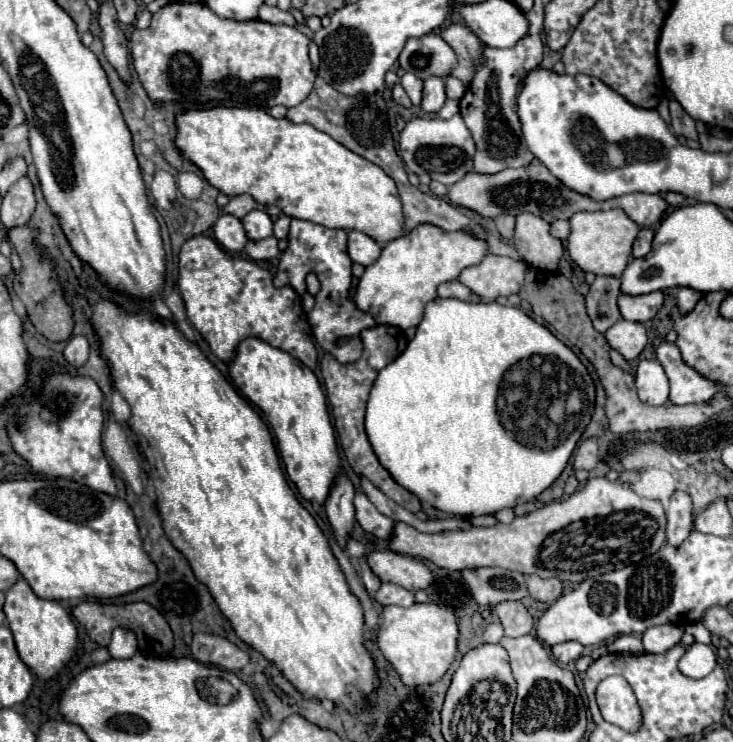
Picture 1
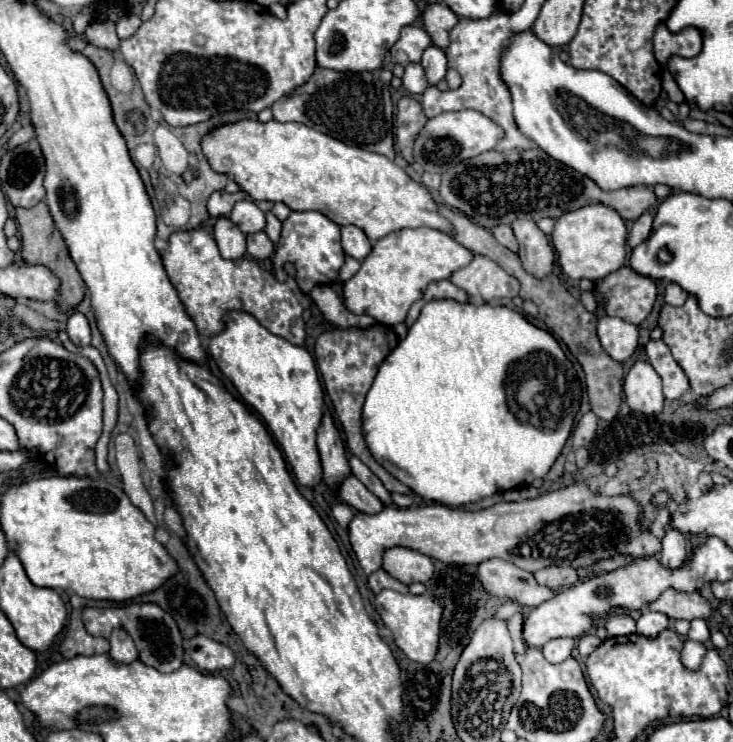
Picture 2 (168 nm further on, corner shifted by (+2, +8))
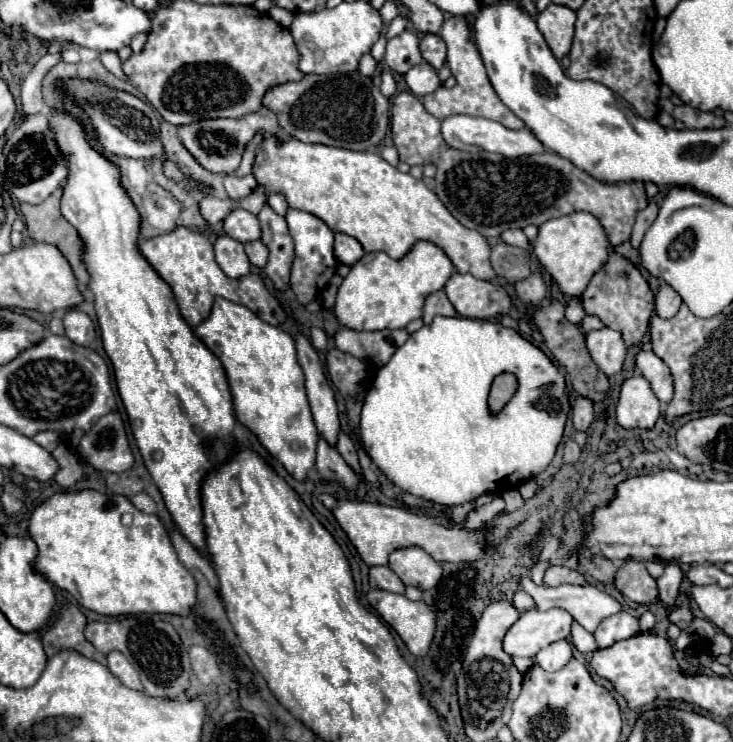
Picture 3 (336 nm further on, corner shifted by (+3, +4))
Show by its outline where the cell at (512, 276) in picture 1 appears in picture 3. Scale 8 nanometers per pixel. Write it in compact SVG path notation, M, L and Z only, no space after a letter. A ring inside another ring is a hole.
M455 272L443 290L463 318L487 320L511 310L511 298L499 284L477 280L471 274Z

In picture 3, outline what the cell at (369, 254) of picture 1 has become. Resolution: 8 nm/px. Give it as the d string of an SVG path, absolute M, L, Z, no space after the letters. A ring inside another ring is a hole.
M335 234L335 246L333 246L333 254L341 264L349 264L353 266L357 260L361 260L361 256L365 254L363 246L347 236L347 234Z

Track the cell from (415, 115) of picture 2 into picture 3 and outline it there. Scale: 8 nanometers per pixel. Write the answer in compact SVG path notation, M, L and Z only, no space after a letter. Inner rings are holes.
M401 92L393 98L391 138L399 160L409 166L433 164L437 168L435 194L439 200L463 226L477 230L485 238L499 236L509 228L525 228L527 224L541 226L551 218L573 212L589 212L601 222L609 244L617 248L631 238L635 216L647 206L643 182L599 182L551 150L521 158L455 150L441 136L441 120L431 116L411 92Z

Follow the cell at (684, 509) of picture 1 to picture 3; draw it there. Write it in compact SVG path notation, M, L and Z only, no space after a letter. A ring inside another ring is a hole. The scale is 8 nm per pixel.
M665 564L665 574L657 580L659 586L659 602L669 608L675 604L675 598L679 594L679 586L683 580L683 572L677 564Z

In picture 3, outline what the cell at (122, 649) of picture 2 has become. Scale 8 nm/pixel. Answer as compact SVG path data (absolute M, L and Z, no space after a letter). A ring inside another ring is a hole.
M111 652L107 656L107 666L111 670L111 674L119 680L119 684L131 688L131 690L137 690L137 692L143 692L143 684L137 676L137 670L129 664L129 660L125 656L121 656L121 652Z

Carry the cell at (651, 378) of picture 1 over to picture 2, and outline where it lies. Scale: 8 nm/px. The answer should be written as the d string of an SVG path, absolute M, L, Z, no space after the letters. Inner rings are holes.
M638 360L624 378L626 402L632 410L644 414L658 414L664 404L662 378L650 362Z

